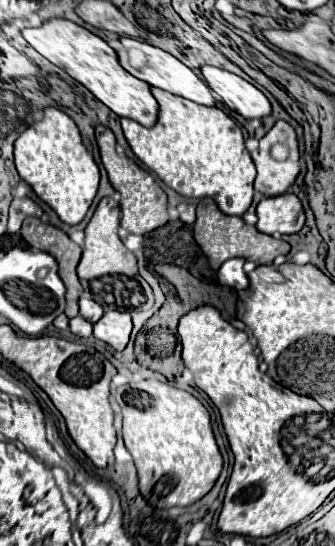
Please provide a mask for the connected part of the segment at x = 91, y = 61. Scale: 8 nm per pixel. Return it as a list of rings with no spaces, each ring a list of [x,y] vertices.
[[[52,18],[36,28],[24,28],[22,38],[32,46],[36,52],[40,52],[44,58],[48,58],[54,66],[68,72],[76,82],[86,86],[102,104],[106,104],[114,114],[132,118],[140,122],[142,126],[154,126],[158,118],[158,102],[154,100],[150,86],[132,74],[128,74],[116,58],[116,52],[96,34],[86,30],[84,26],[78,26],[66,18]]]

